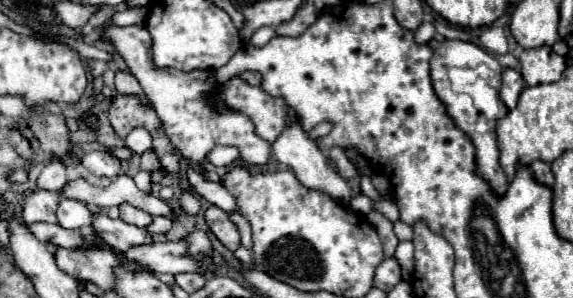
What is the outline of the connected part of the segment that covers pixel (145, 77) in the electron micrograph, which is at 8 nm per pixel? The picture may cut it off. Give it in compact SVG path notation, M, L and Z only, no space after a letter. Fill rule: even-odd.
M112 25L104 35L102 39L110 45L114 45L114 49L122 55L122 59L126 61L128 69L134 73L134 77L138 79L138 83L142 85L142 91L144 95L148 97L152 109L156 111L158 119L162 121L162 127L170 139L170 143L182 153L184 159L188 159L190 163L204 163L208 153L212 151L212 147L216 145L234 145L238 147L240 151L240 161L244 165L256 165L256 167L262 167L266 165L270 159L272 159L272 145L266 141L266 139L260 139L256 133L254 133L254 123L252 119L248 119L244 113L238 113L238 111L232 111L232 109L224 109L220 111L216 107L216 95L220 91L220 83L216 81L216 75L214 71L208 71L208 69L196 69L196 71L180 71L180 69L160 69L152 63L152 39L150 39L150 33L144 25L132 25L132 27L116 27Z

